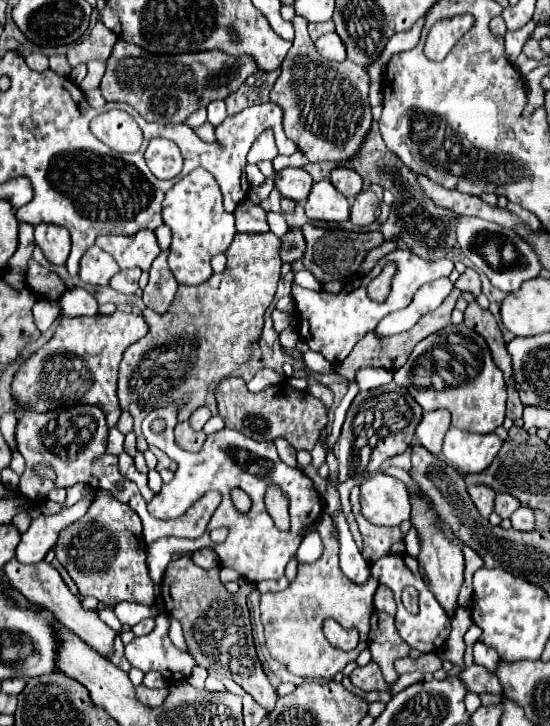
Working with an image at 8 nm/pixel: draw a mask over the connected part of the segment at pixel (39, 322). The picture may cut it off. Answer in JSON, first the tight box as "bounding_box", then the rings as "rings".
{"bounding_box":[32,299,60,333],"rings":[[[40,299],[32,307],[32,315],[34,315],[34,325],[44,333],[52,325],[52,321],[56,321],[56,317],[60,315],[60,303],[50,299]]]}

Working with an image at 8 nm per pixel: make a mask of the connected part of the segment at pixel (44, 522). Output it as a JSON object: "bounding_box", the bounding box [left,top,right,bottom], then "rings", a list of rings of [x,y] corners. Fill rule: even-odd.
{"bounding_box":[16,491,96,563],"rings":[[[88,491],[84,495],[84,499],[78,501],[76,505],[72,505],[70,509],[66,509],[54,517],[40,515],[38,519],[34,519],[30,529],[26,533],[22,533],[22,541],[16,547],[16,559],[20,563],[40,563],[46,557],[46,553],[54,547],[58,533],[66,525],[70,525],[70,521],[78,521],[80,517],[84,517],[84,513],[92,505],[94,497],[96,497],[96,491]]]}

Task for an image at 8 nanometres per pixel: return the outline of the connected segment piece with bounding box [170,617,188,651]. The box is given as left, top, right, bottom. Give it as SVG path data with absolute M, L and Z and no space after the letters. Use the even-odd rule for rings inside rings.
M174 617L170 619L170 639L172 639L172 643L174 643L180 651L188 651L186 639L184 639L184 635L182 635L182 627L180 627L180 623L178 623Z

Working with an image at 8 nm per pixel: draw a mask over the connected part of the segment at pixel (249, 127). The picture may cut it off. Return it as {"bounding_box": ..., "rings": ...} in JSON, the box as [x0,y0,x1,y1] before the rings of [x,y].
{"bounding_box":[132,103,298,213],"rings":[[[262,103],[262,105],[252,105],[252,107],[246,107],[244,111],[240,111],[238,115],[234,117],[228,117],[222,121],[222,125],[216,129],[216,141],[214,143],[204,143],[198,139],[198,135],[184,123],[180,125],[158,125],[158,123],[148,123],[144,121],[138,113],[132,115],[136,119],[136,123],[140,125],[142,133],[144,133],[144,143],[142,147],[148,145],[148,141],[152,137],[174,137],[174,143],[180,147],[182,151],[182,157],[184,157],[184,169],[182,169],[182,175],[202,167],[206,171],[210,171],[216,179],[216,183],[220,185],[220,191],[224,195],[224,209],[228,213],[232,213],[236,209],[236,205],[248,195],[248,181],[244,179],[244,165],[246,165],[246,155],[252,147],[252,143],[260,137],[260,133],[268,127],[274,129],[274,135],[276,135],[276,147],[278,147],[278,153],[280,155],[292,155],[298,151],[296,143],[290,141],[286,135],[284,135],[284,129],[282,129],[282,109],[276,105],[276,103]]]}

